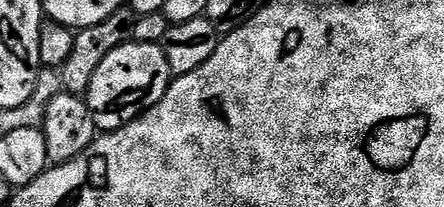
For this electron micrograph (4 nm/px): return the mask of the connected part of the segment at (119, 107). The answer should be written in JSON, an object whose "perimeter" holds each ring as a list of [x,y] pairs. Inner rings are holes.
{"perimeter":[[[130,41],[114,48],[114,52],[102,60],[98,72],[94,72],[94,80],[90,80],[86,95],[97,131],[117,130],[134,121],[138,115],[145,114],[151,106],[158,104],[158,100],[162,100],[173,77],[170,60],[166,60],[166,52],[161,43]]]}

